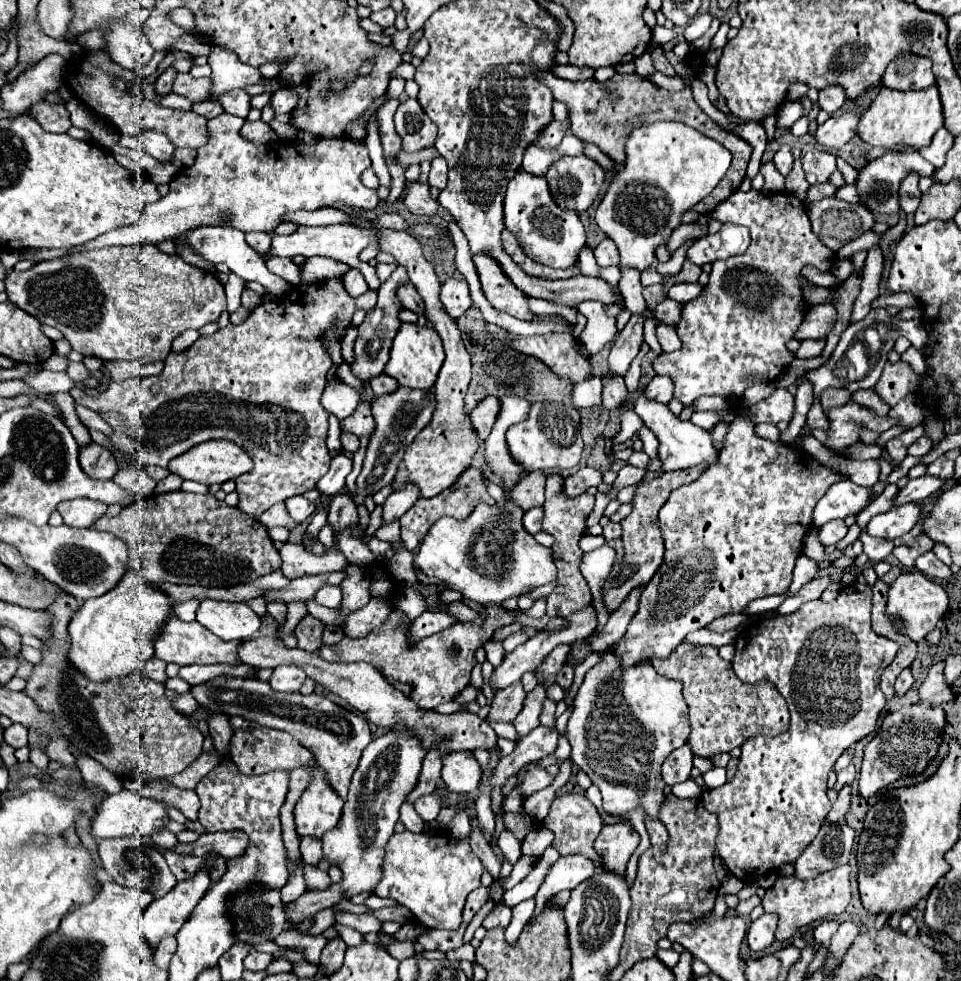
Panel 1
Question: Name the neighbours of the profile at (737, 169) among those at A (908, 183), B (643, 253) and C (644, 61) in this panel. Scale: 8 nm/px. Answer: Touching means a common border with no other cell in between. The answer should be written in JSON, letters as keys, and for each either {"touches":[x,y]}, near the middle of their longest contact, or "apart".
{"A":"apart","B":{"touches":[695,129]},"C":{"touches":[641,77]}}

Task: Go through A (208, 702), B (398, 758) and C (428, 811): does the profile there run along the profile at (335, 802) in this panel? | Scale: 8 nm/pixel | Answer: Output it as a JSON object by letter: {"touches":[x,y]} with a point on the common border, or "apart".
{"A":{"touches":[329,782]},"B":{"touches":[337,822]},"C":"apart"}

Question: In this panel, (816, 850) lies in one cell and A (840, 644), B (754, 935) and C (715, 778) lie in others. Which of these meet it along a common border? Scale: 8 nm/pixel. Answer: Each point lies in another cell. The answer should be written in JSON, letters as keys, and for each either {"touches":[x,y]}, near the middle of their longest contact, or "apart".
{"A":{"touches":[811,841]},"B":"apart","C":"apart"}

